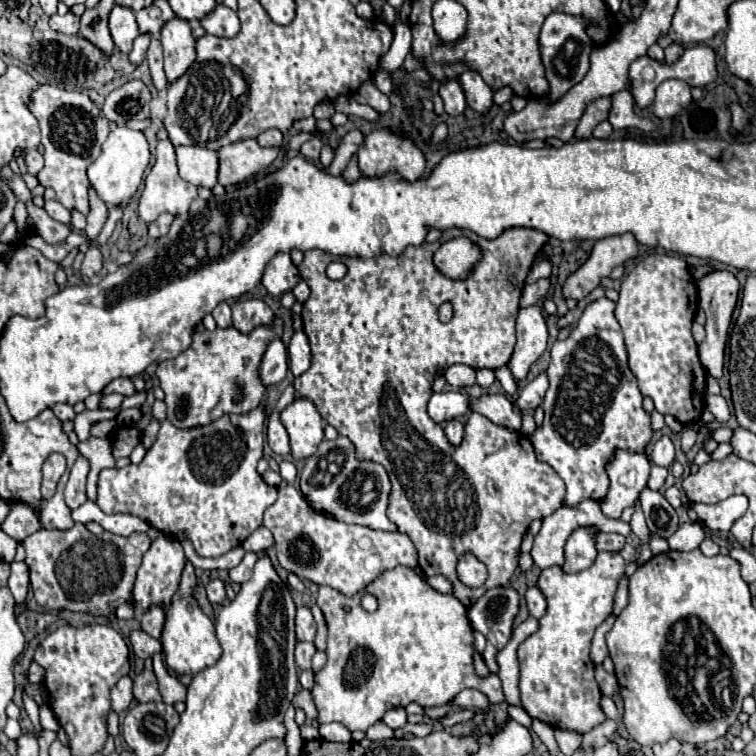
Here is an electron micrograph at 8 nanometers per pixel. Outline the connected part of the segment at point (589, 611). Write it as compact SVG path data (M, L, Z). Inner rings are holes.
M599 552L595 564L587 570L581 570L577 574L565 574L561 572L559 566L545 568L539 578L539 588L545 592L547 598L547 614L539 620L539 630L531 634L527 640L523 640L517 648L517 658L519 658L519 668L521 668L521 680L519 680L519 690L521 690L521 700L523 708L531 718L539 718L545 724L561 730L577 730L581 734L589 732L601 720L605 720L605 714L599 706L601 700L601 690L595 682L595 666L589 658L589 646L595 628L613 612L613 596L617 590L619 580L625 574L625 560L621 554L615 552Z

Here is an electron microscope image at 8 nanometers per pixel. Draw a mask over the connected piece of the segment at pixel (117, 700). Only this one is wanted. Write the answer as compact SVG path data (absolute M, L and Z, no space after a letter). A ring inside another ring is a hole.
M123 676L115 688L111 690L111 706L115 712L123 712L129 708L129 704L133 702L133 682L129 676Z

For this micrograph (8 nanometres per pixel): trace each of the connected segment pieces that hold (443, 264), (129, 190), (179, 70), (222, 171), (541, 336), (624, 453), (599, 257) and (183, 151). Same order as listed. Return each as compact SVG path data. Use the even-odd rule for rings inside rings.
M465 236L453 238L439 246L435 252L435 266L453 280L463 280L473 270L473 264L481 258L481 250Z
M115 126L101 148L101 156L87 170L89 182L93 184L93 188L97 188L97 194L109 206L125 204L137 192L149 160L151 160L151 154L149 154L149 144L145 134L139 130L131 130L127 126Z
M175 16L161 28L161 44L165 54L165 74L169 82L185 74L195 60L195 38L191 36L189 20Z
M247 138L219 148L219 184L231 186L265 170L279 154L279 148L263 148Z
M537 304L521 308L517 316L517 344L507 364L515 380L523 380L531 364L535 364L543 356L547 346L547 336L549 332L547 332L543 308Z
M615 450L611 460L605 464L611 486L605 498L599 502L603 514L621 514L627 506L631 506L641 488L647 486L651 460L645 452L631 450Z
M633 234L609 236L603 240L597 240L589 260L575 274L567 278L563 286L563 296L581 300L585 294L597 288L599 280L609 276L615 266L635 256L637 256L637 240Z
M177 146L179 176L195 186L213 188L217 184L217 154L201 146Z

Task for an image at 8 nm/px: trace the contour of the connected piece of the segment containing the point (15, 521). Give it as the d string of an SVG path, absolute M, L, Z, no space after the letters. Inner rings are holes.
M13 504L7 520L1 524L1 530L15 538L17 542L23 542L27 536L35 534L41 528L39 518L35 516L33 508L25 504Z

